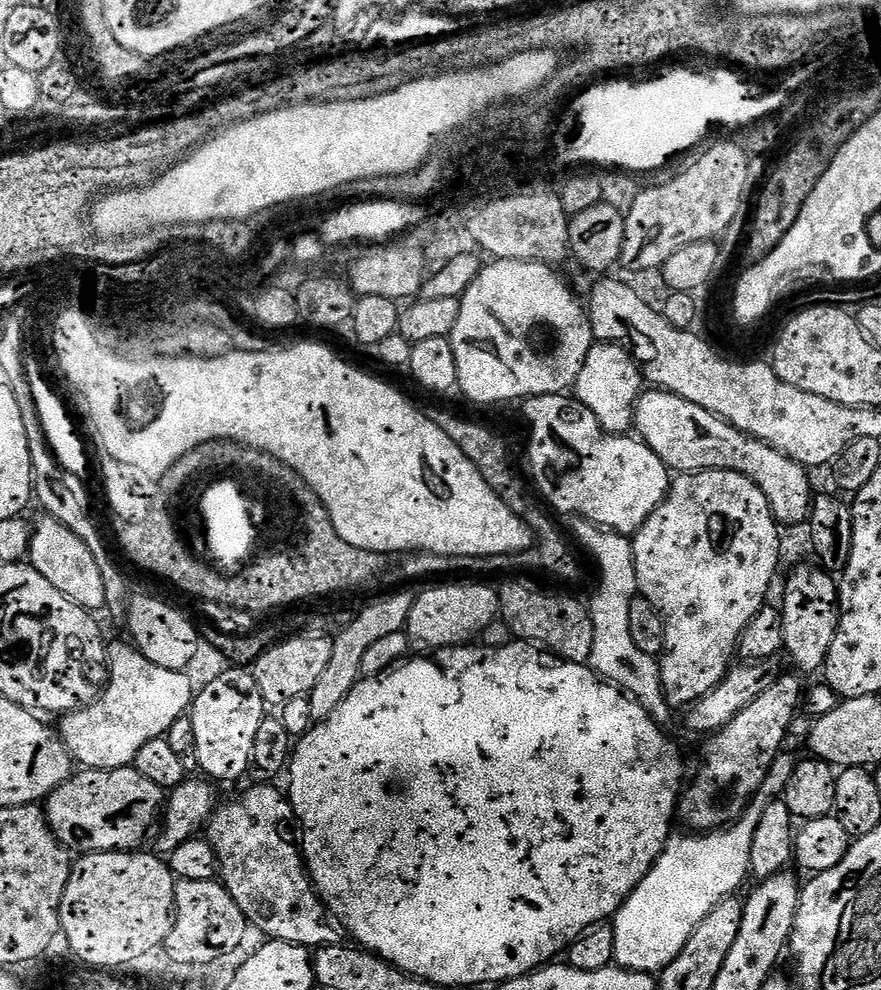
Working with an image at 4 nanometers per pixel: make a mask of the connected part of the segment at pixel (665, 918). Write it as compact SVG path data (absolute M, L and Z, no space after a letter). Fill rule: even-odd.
M747 810L741 812L739 820L723 830L712 830L707 834L692 834L696 836L673 835L664 853L656 859L646 878L632 891L619 908L614 917L612 929L614 930L615 963L629 972L659 973L667 968L674 958L686 946L690 934L718 906L718 902L735 897L736 892L744 884L744 879L750 876L750 846L754 842L756 822L750 818Z

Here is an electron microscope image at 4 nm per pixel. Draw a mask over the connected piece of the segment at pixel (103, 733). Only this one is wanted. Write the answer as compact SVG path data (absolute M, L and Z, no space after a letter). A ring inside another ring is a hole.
M140 654L134 656L113 655L108 687L102 698L67 717L68 732L63 733L65 743L75 761L85 769L135 765L138 750L142 750L146 742L165 735L166 730L160 725L160 672L164 668L145 660Z

